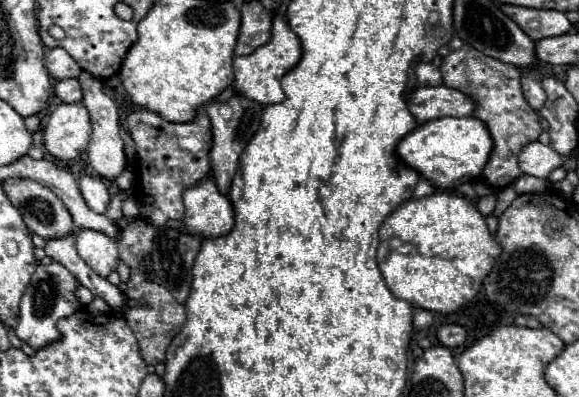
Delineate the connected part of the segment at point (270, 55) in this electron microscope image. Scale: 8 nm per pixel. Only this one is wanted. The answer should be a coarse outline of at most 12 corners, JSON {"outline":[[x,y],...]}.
{"outline":[[283,18],[253,54],[235,56],[233,90],[263,106],[285,100],[281,78],[301,58]]}

